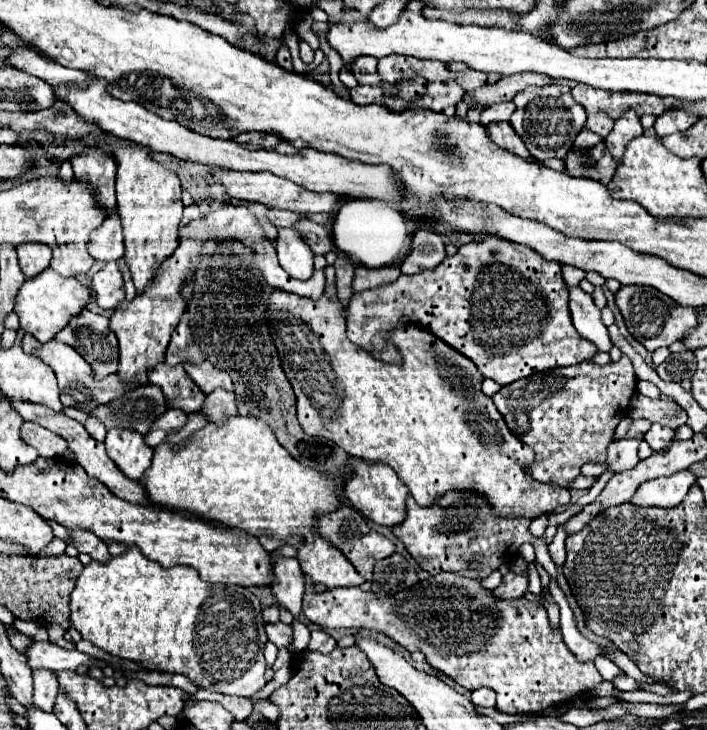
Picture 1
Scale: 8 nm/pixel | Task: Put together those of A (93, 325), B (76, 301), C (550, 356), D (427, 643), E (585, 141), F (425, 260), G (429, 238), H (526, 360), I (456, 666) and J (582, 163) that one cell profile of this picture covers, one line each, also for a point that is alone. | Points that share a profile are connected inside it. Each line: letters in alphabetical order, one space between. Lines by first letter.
A
B
C H
D I
E
F G
J

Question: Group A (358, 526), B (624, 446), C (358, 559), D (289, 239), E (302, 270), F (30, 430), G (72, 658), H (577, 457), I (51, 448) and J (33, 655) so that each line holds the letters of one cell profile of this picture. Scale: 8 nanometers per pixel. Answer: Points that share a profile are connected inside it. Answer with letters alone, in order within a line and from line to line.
A C
B
D E
F I
G J
H

